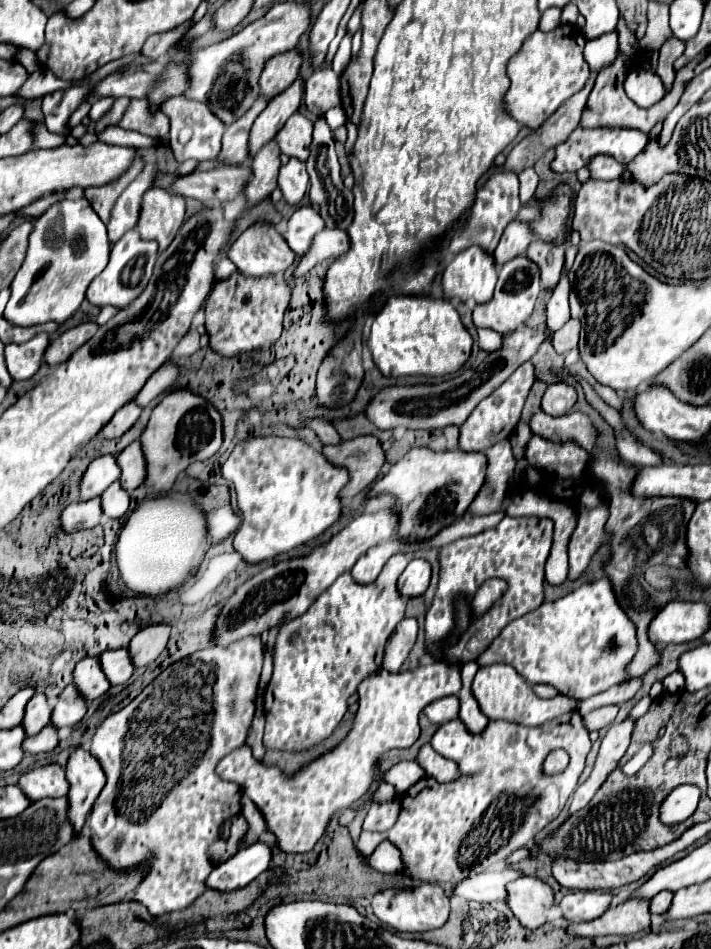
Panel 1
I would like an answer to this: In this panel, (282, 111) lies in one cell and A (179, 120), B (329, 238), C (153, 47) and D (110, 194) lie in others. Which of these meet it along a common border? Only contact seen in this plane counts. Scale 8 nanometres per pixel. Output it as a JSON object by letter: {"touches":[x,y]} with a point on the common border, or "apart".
{"A":"apart","B":"apart","C":"apart","D":"apart"}

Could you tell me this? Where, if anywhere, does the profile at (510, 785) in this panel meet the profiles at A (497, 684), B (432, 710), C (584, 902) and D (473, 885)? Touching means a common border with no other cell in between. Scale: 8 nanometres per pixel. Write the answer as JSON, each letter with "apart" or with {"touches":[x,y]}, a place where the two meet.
{"A":{"touches":[525,725]},"B":{"touches":[448,721]},"C":"apart","D":{"touches":[468,877]}}

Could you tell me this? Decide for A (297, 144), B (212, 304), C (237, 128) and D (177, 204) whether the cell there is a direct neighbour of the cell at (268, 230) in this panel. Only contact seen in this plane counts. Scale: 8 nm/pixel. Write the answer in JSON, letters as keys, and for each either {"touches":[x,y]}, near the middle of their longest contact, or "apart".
{"A":"apart","B":{"touches":[255,277]},"C":"apart","D":"apart"}

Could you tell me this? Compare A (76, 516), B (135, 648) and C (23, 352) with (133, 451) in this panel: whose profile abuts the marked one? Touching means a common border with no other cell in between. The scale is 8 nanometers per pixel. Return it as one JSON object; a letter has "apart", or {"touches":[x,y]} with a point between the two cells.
{"A":"apart","B":"apart","C":"apart"}

